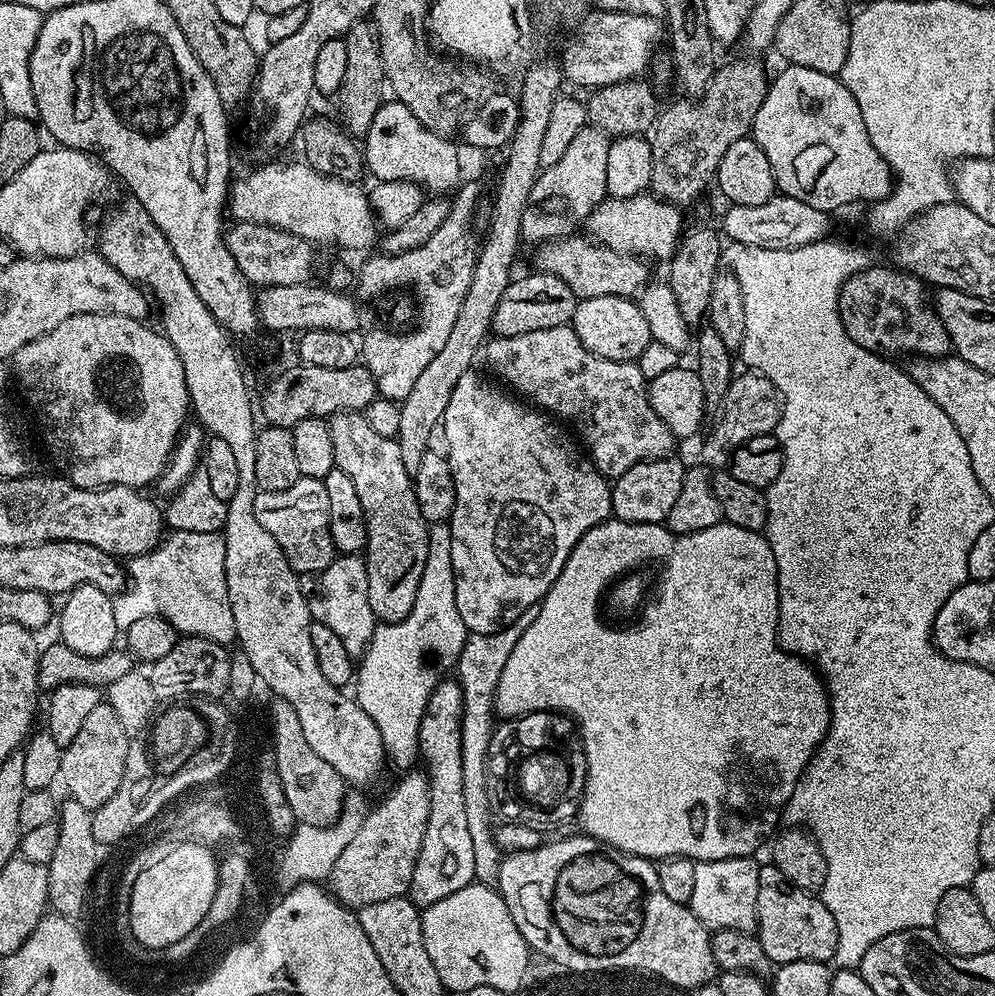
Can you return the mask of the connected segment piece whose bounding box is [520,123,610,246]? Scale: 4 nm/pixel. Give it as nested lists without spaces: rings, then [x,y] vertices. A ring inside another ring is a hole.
[[[589,123],[570,142],[566,154],[554,162],[554,166],[543,169],[540,176],[534,182],[534,190],[530,190],[530,202],[522,214],[521,241],[525,245],[535,246],[544,244],[547,240],[559,240],[571,236],[577,231],[576,228],[587,221],[588,216],[608,196],[606,190],[606,157],[610,154],[610,137],[602,129]]]

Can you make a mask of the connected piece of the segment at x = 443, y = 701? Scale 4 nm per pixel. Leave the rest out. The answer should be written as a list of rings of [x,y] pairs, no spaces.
[[[455,678],[441,679],[436,689],[426,702],[426,710],[422,714],[418,738],[420,739],[419,759],[424,760],[423,771],[428,777],[430,790],[430,814],[426,822],[426,834],[422,838],[422,850],[418,854],[418,862],[414,866],[414,878],[410,889],[410,899],[417,908],[423,910],[434,902],[442,902],[442,898],[450,898],[454,890],[462,890],[476,880],[474,874],[474,842],[470,839],[470,826],[466,819],[466,794],[462,782],[462,714],[464,699],[460,689],[460,681]]]

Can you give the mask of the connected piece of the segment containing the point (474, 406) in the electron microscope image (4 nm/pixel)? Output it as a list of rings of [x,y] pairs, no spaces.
[[[469,370],[466,374],[462,374],[462,378],[458,378],[458,386],[454,386],[454,394],[450,394],[450,403],[446,405],[446,414],[442,421],[446,426],[446,439],[450,441],[450,454],[447,458],[450,470],[454,474],[456,495],[456,505],[450,521],[452,526],[450,554],[454,554],[454,582],[456,583],[454,594],[458,598],[458,614],[462,614],[462,622],[469,633],[478,634],[490,634],[502,630],[507,624],[514,623],[527,608],[539,605],[550,590],[550,586],[554,586],[554,578],[562,574],[562,566],[566,566],[566,558],[570,558],[570,550],[578,546],[582,534],[586,534],[586,530],[598,526],[603,520],[612,516],[612,484],[609,477],[603,476],[591,459],[580,460],[581,449],[577,441],[575,439],[572,441],[556,425],[559,423],[551,415],[521,402],[515,395],[509,394],[503,387],[500,388],[495,388],[490,381],[483,380],[476,370]]]

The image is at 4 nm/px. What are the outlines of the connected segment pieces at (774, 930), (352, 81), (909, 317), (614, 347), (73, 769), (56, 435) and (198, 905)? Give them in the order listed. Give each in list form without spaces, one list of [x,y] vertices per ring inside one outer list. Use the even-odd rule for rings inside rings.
[[[787,882],[780,884],[761,883],[758,890],[756,932],[766,950],[766,958],[779,966],[803,960],[831,961],[838,946],[838,926],[834,914],[824,905],[819,895],[803,892]]]
[[[361,20],[345,32],[342,39],[346,46],[346,75],[342,78],[338,93],[340,116],[344,119],[342,127],[351,137],[363,138],[370,130],[370,122],[374,122],[374,114],[378,114],[386,100],[380,37],[376,35],[375,25],[371,21]]]
[[[869,266],[855,272],[840,287],[840,317],[844,332],[858,346],[885,358],[896,358],[899,352],[905,352],[908,358],[946,356],[952,352],[952,339],[938,318],[924,281],[895,266]]]
[[[627,296],[586,298],[579,301],[570,326],[574,334],[578,334],[578,342],[582,342],[590,354],[598,354],[598,358],[610,358],[610,362],[639,361],[642,350],[646,350],[652,341],[646,314],[642,314],[635,299]]]
[[[106,702],[94,706],[94,711],[83,720],[74,742],[70,742],[70,746],[62,750],[60,780],[68,787],[67,795],[93,810],[110,802],[118,786],[122,786],[129,743],[130,733],[126,726],[122,726],[118,714],[114,714],[112,707]]]
[[[74,314],[66,318],[66,322],[58,322],[54,330],[26,342],[22,350],[18,350],[10,358],[10,372],[20,383],[24,396],[28,399],[30,407],[36,411],[40,424],[44,427],[44,448],[48,451],[50,459],[56,463],[55,471],[63,474],[74,486],[79,488],[106,488],[114,484],[120,484],[124,488],[137,490],[147,489],[147,484],[155,485],[163,476],[172,452],[176,449],[176,441],[180,439],[180,433],[186,427],[186,421],[190,416],[188,403],[188,386],[186,374],[182,368],[182,358],[178,356],[178,350],[168,341],[163,331],[147,328],[144,320],[126,318],[118,314]]]
[[[181,848],[173,856],[167,856],[167,858],[160,857],[160,864],[154,864],[152,867],[152,872],[144,872],[144,876],[137,883],[137,901],[133,902],[129,907],[129,926],[130,926],[130,936],[131,939],[136,939],[142,947],[146,948],[145,950],[159,950],[170,946],[174,942],[178,942],[182,938],[185,938],[186,934],[189,934],[190,931],[194,930],[198,926],[198,922],[202,922],[202,918],[206,918],[206,914],[210,910],[210,906],[214,902],[214,894],[216,893],[216,883],[218,882],[218,867],[216,865],[215,854],[212,853],[212,850],[209,849],[204,851],[203,848]]]

